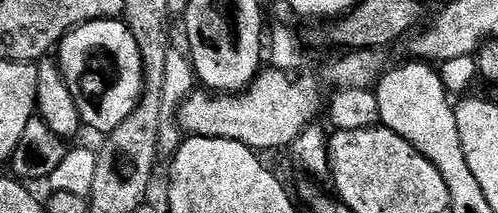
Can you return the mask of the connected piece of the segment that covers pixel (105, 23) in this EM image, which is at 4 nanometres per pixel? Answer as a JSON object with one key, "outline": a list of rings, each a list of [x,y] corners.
{"outline":[[[125,19],[97,20],[73,28],[58,45],[56,59],[87,129],[108,134],[136,110],[142,97],[142,63]]]}

